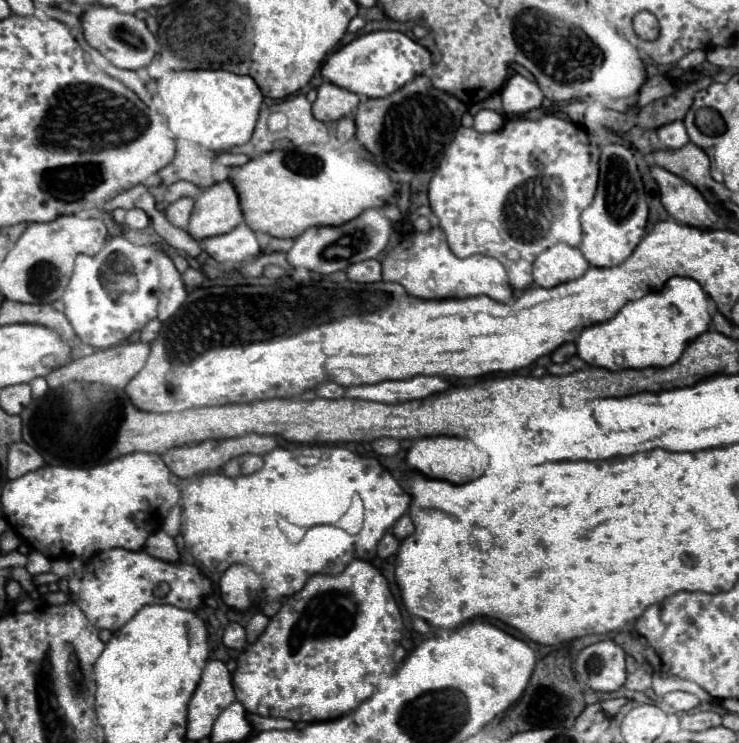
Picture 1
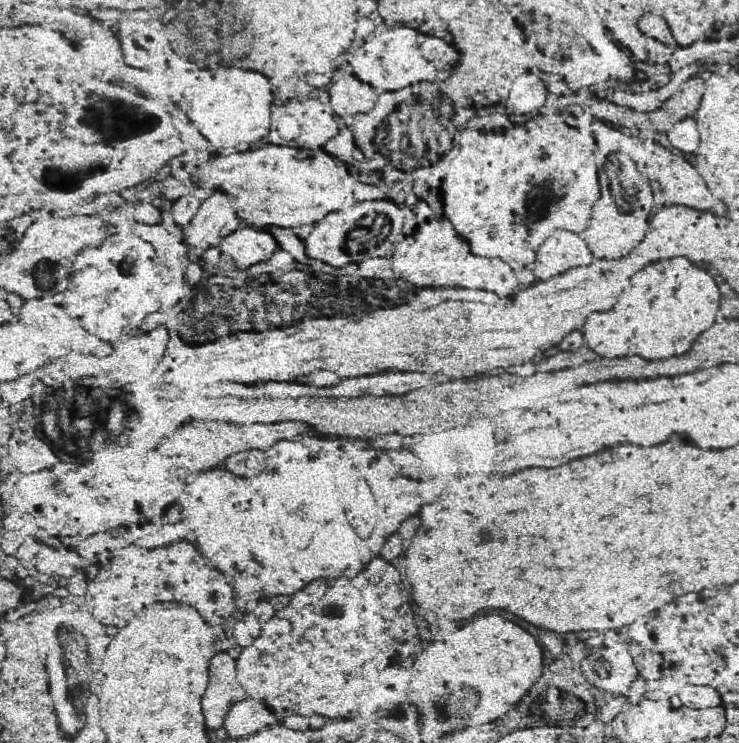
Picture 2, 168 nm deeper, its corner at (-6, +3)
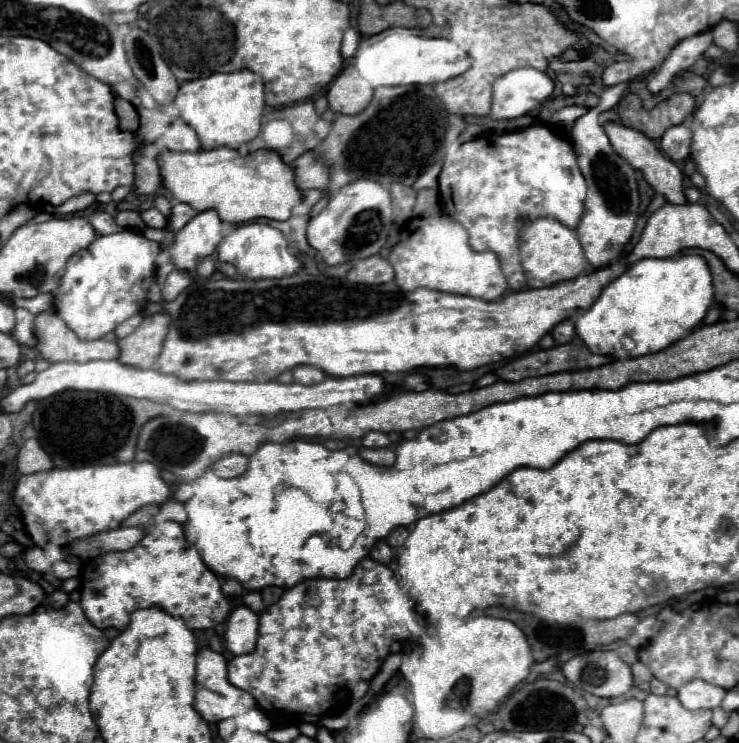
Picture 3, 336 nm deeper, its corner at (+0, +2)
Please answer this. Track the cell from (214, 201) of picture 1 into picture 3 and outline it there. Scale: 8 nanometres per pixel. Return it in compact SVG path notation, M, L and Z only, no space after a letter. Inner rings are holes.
M204 210L176 232L168 252L178 270L192 272L202 258L208 258L216 252L220 242L222 220L218 218L216 210Z

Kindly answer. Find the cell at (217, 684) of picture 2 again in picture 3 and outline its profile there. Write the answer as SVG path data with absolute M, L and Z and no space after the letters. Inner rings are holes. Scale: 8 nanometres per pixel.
M204 648L204 650L198 652L195 682L194 708L210 724L218 724L218 722L228 718L234 720L236 716L246 714L248 708L252 710L252 706L254 706L253 708L260 708L248 692L244 692L244 690L240 690L240 688L236 688L236 686L232 686L228 682L228 676L226 676L226 658L222 654L218 654L218 652L212 652L210 648Z

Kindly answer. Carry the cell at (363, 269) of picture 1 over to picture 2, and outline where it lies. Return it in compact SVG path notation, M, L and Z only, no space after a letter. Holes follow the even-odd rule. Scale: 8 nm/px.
M382 257L366 259L366 261L362 261L362 265L358 265L358 277L362 277L362 279L390 279L392 277L390 261L382 259Z

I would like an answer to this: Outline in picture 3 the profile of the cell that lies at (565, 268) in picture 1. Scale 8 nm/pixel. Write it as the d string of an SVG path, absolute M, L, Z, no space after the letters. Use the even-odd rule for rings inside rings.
M538 218L524 224L520 230L520 260L530 288L552 286L556 282L576 278L588 270L588 260L584 258L576 232L562 226L554 218Z

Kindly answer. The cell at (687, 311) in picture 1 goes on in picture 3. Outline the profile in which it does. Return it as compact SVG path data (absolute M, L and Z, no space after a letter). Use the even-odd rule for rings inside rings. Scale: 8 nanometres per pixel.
M674 256L674 258L644 258L628 266L628 270L610 282L600 298L588 310L576 310L574 320L578 336L584 340L592 354L612 358L636 358L660 352L704 320L706 312L714 306L712 276L700 256ZM630 336L636 342L634 350L624 350L622 338Z

